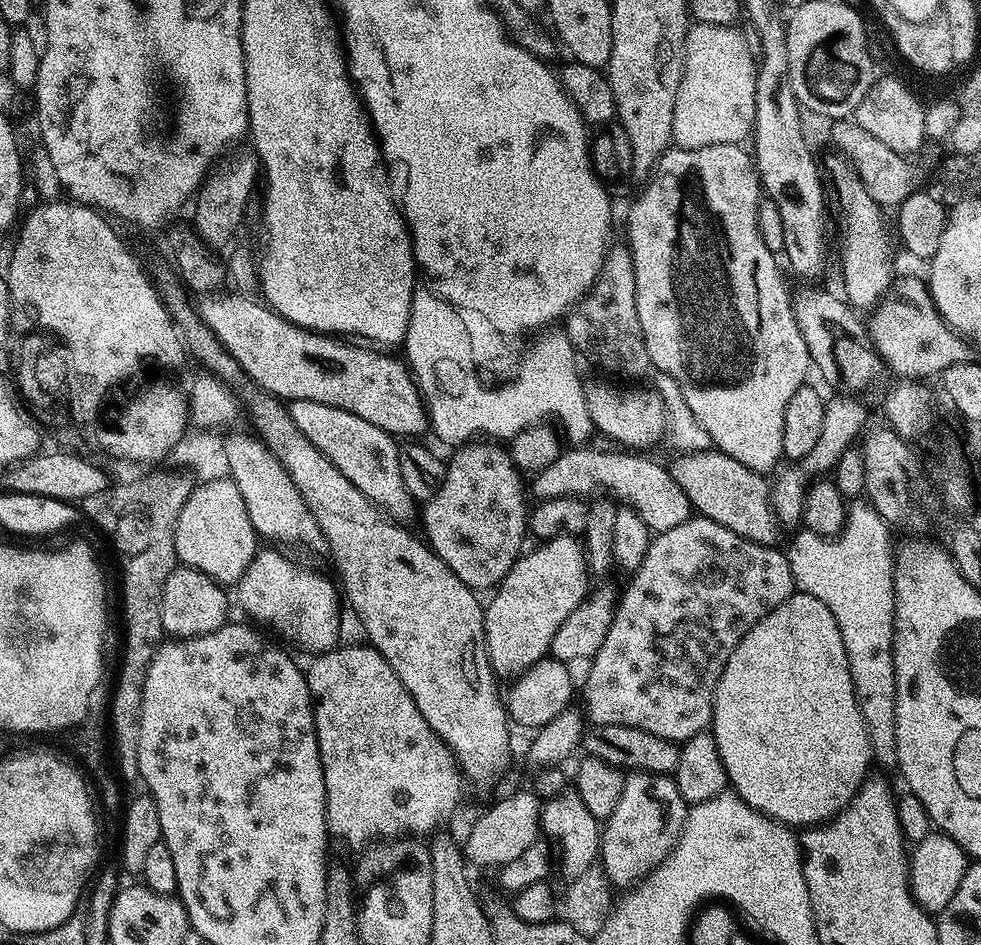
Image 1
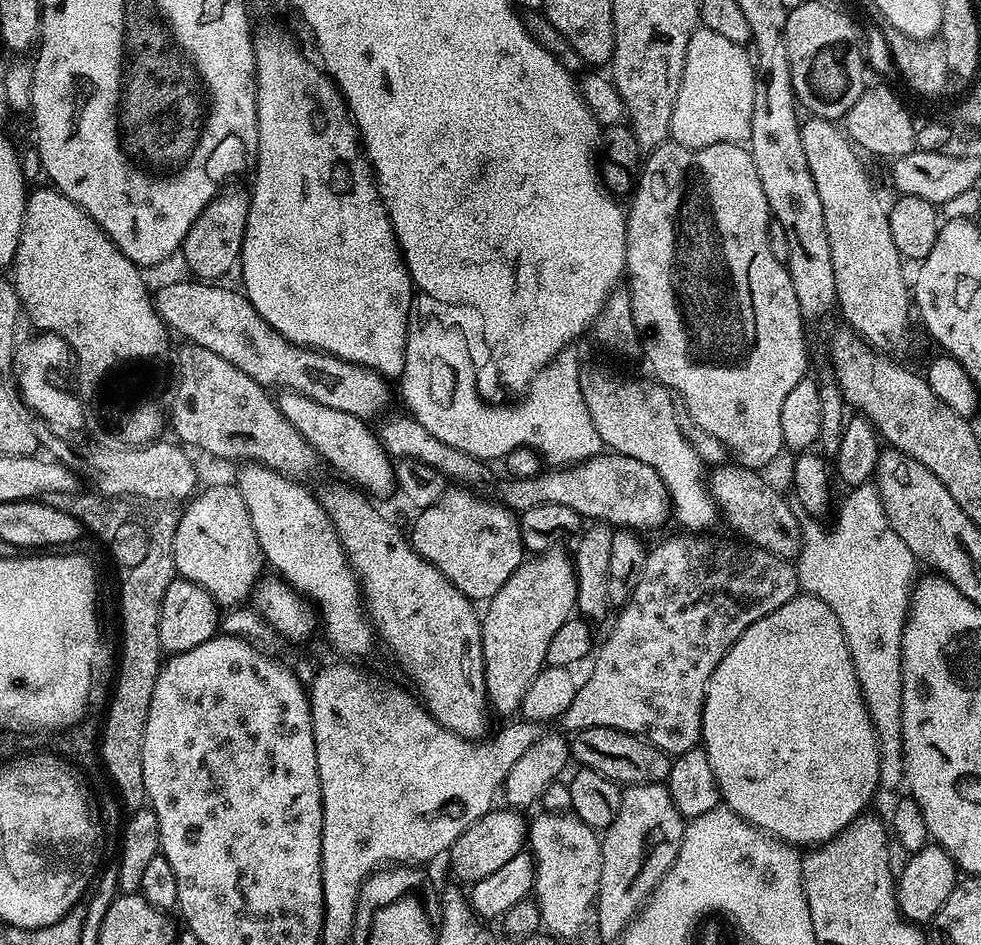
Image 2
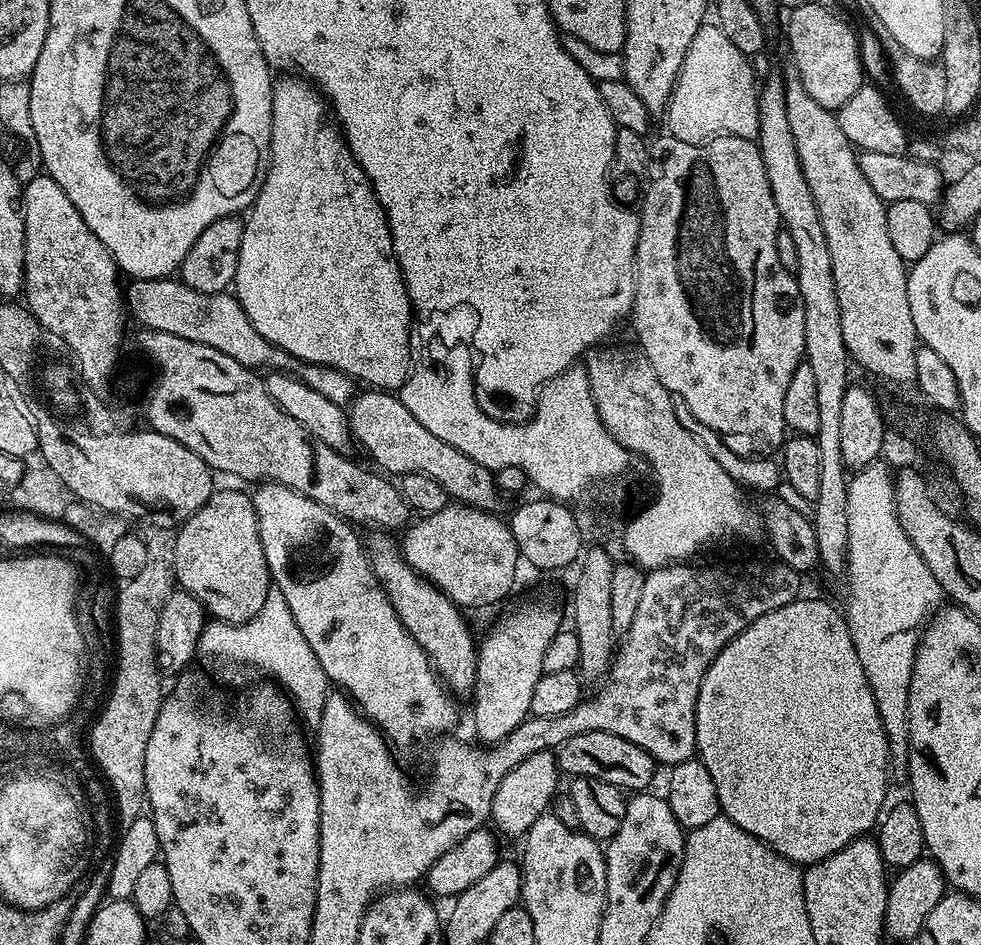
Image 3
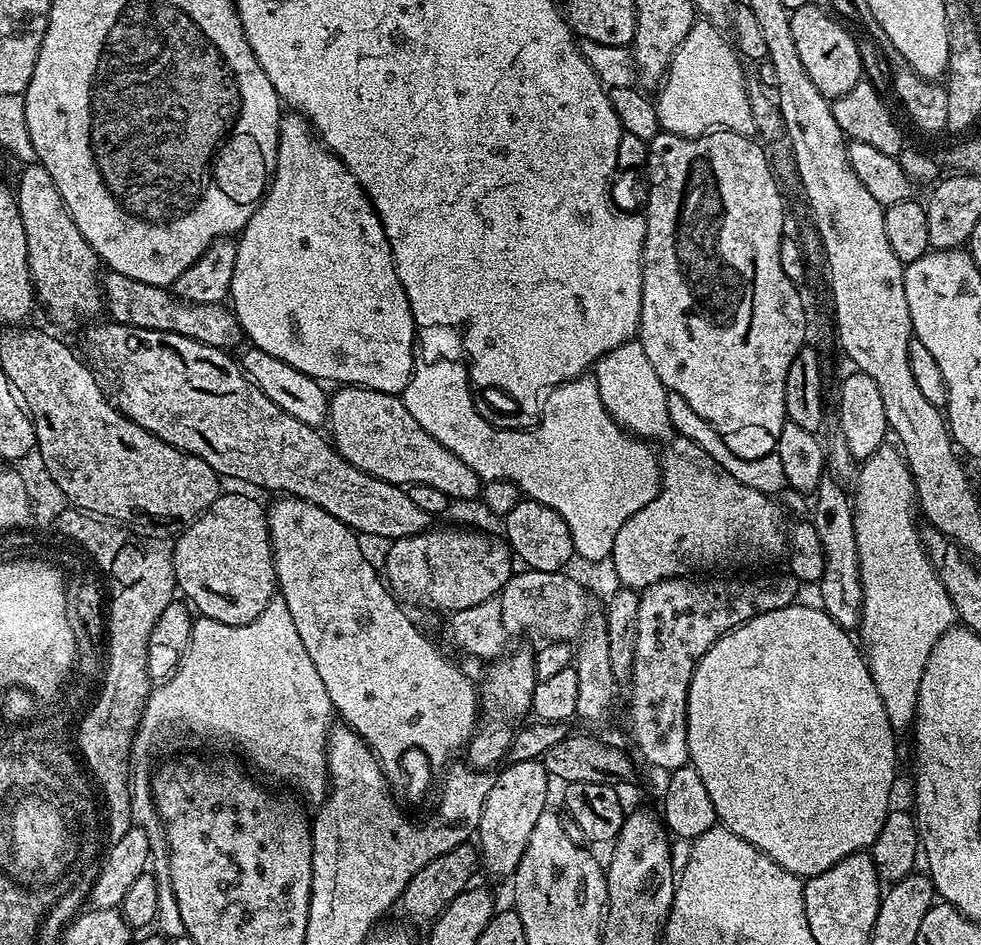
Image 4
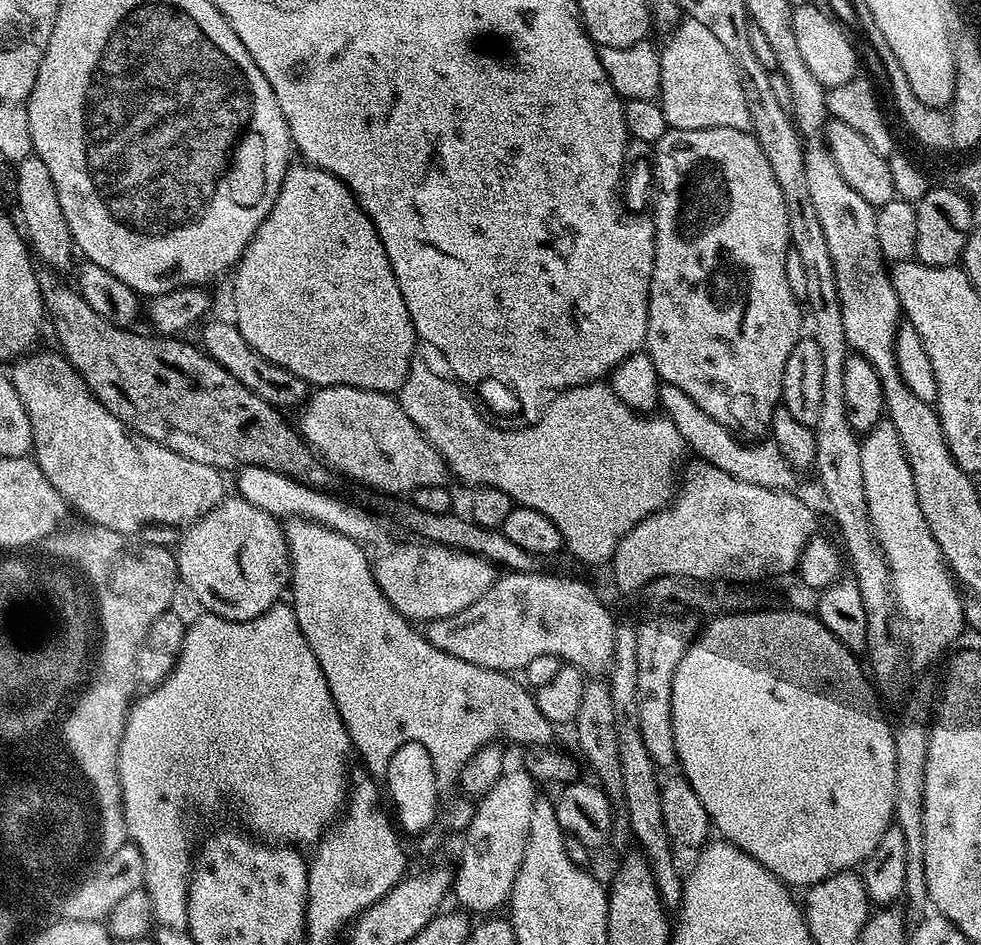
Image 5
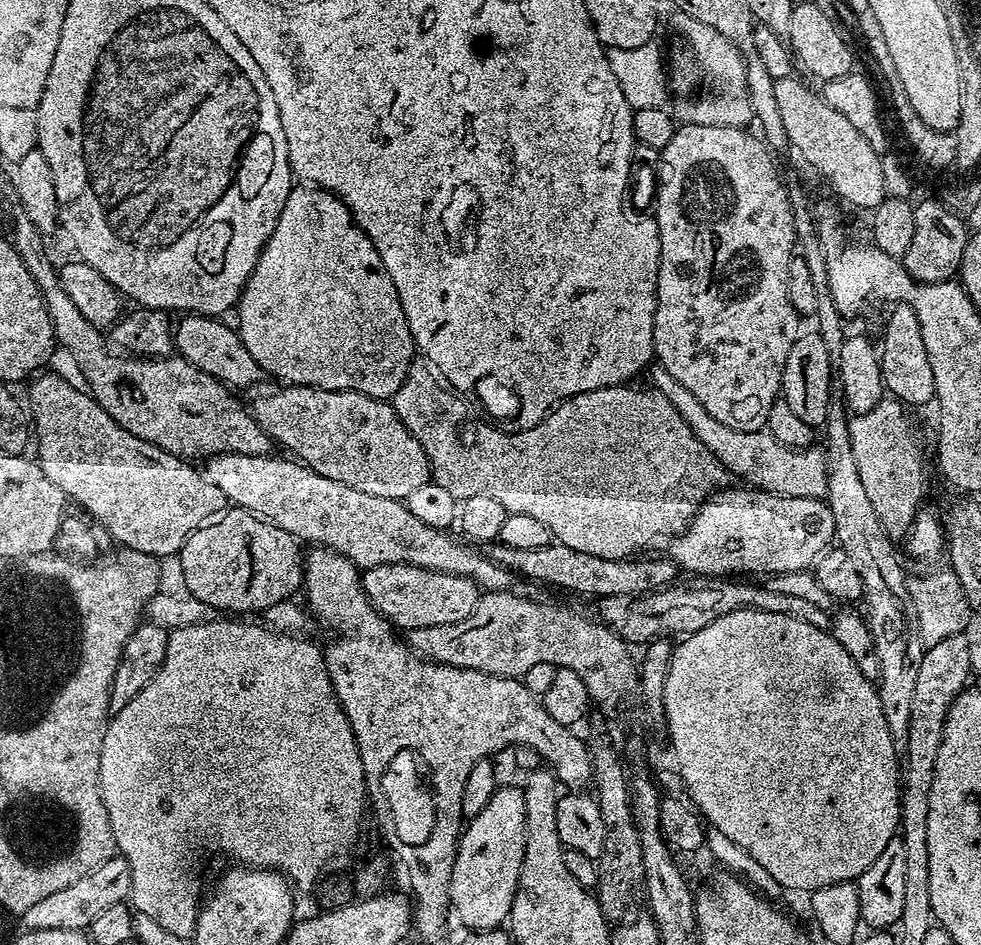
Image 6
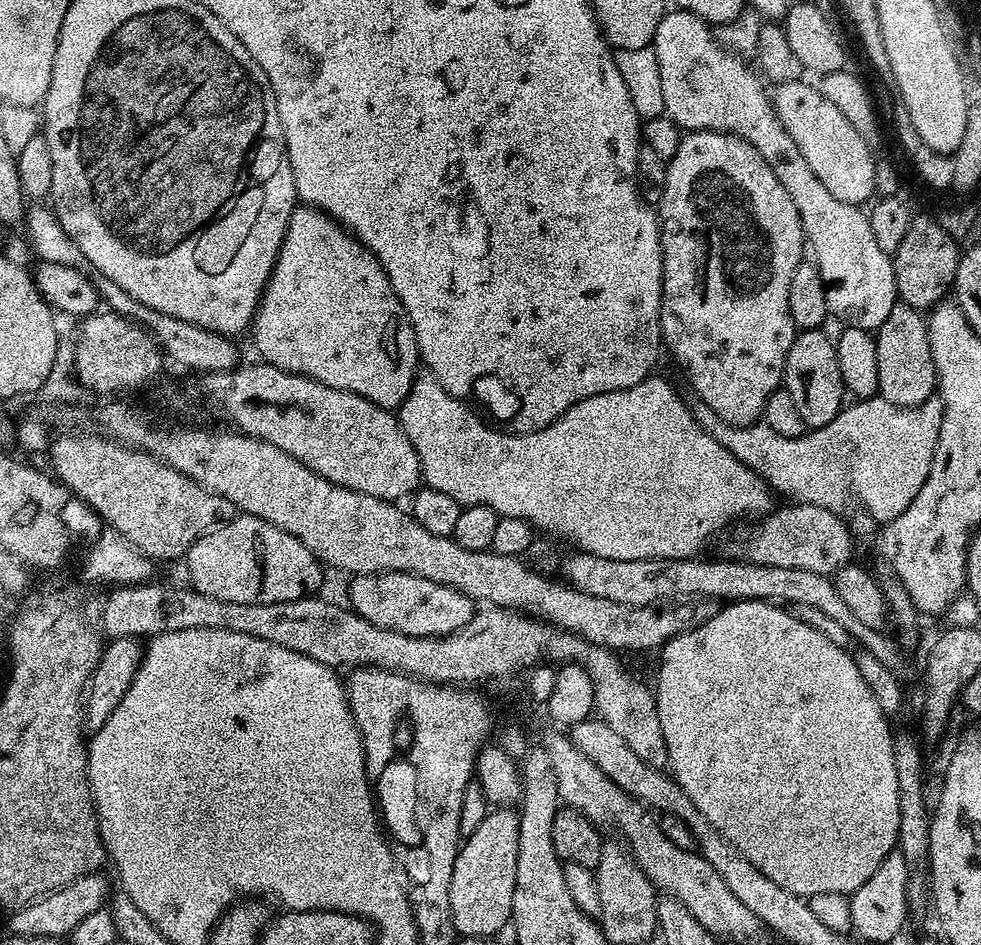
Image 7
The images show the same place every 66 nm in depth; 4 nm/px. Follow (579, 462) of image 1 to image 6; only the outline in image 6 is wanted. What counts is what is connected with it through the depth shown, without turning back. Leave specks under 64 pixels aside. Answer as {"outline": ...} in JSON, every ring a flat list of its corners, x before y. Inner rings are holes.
{"outline":[[305,384,276,386,273,392,257,398,250,404,250,411,268,436,289,448,291,455,308,468,313,468,330,482,342,482,342,486,354,486,362,494,374,494,374,498,390,498,407,501,408,495,432,480,432,468,426,458,426,450,410,434,410,430,398,418,388,400,379,400,361,392,339,392,311,388]]}

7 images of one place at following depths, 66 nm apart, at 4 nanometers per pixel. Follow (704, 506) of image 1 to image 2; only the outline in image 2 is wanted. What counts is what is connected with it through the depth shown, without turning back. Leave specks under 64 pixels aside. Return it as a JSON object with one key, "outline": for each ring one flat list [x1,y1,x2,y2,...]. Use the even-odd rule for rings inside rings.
{"outline":[[725,462,711,469,710,487,712,497,722,513,722,520,740,535,737,537,741,541,764,548,783,560,795,561,800,554,800,547,804,545,802,520,796,517,797,509,790,503,789,497,784,497,764,474,736,462]]}

